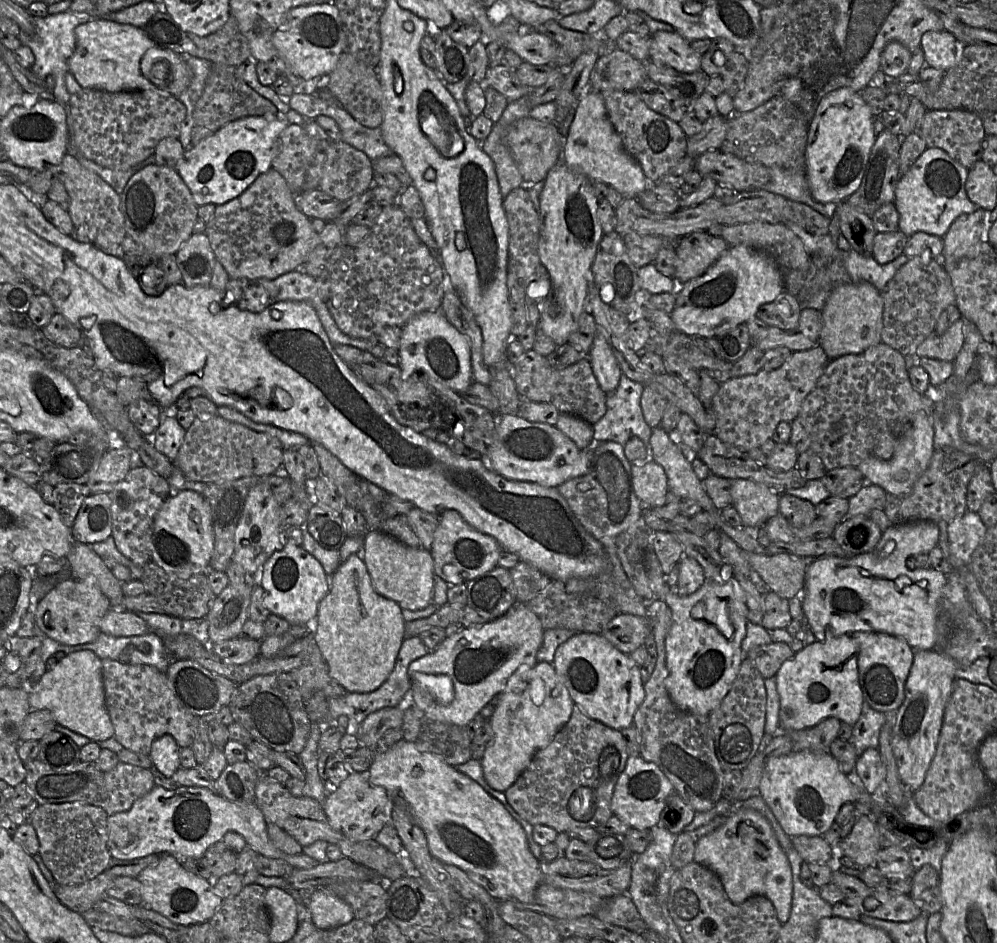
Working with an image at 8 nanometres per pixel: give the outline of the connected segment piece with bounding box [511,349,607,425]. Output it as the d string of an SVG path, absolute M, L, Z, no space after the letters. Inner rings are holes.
M530 349L524 351L521 358L511 365L511 371L516 391L524 400L551 404L560 414L577 416L591 425L606 412L607 394L600 388L588 356L565 368L557 369L550 364L547 357Z

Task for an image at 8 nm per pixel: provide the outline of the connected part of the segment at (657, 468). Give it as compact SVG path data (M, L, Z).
M635 461L631 474L634 492L644 506L652 508L665 503L669 488L662 466L655 461Z

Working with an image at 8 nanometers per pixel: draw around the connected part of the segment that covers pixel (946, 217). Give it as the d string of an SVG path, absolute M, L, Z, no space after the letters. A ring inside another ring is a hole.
M926 148L911 168L899 178L894 205L899 213L899 230L908 237L925 232L944 238L954 220L979 207L967 195L969 169L940 148Z

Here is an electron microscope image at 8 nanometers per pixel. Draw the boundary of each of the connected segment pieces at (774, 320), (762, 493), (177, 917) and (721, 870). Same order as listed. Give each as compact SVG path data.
M783 291L773 302L760 306L757 316L769 326L791 330L797 327L801 313L801 302L795 295Z
M749 479L731 480L732 505L740 514L744 528L762 527L779 513L779 497L764 484Z
M162 855L164 858L145 868L136 877L141 885L142 904L179 925L194 925L209 921L223 901L215 893L214 879L201 878L187 871L173 855Z
M749 808L735 810L727 821L695 844L694 862L712 870L721 880L730 902L740 904L752 896L764 896L772 903L778 921L783 925L789 919L792 905L792 873L788 858L781 848L768 820Z

